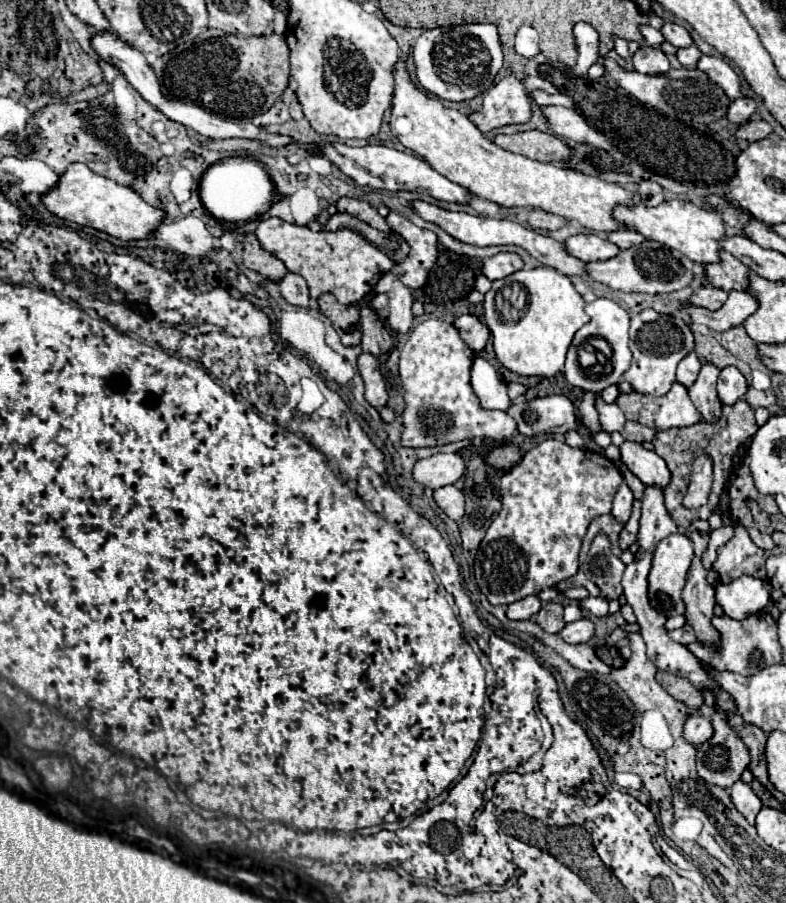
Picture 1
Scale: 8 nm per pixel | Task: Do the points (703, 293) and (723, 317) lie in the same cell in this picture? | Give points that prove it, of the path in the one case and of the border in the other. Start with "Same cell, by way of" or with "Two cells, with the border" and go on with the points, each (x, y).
Two cells, with the border (690, 304), (716, 311), (724, 305), (729, 293)

